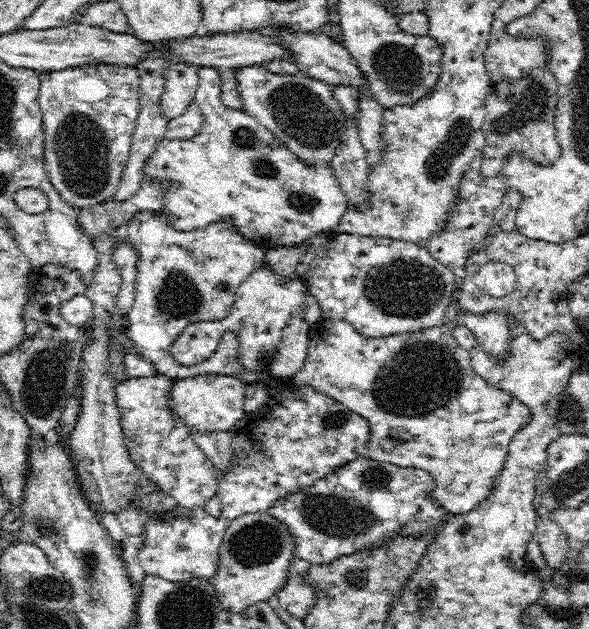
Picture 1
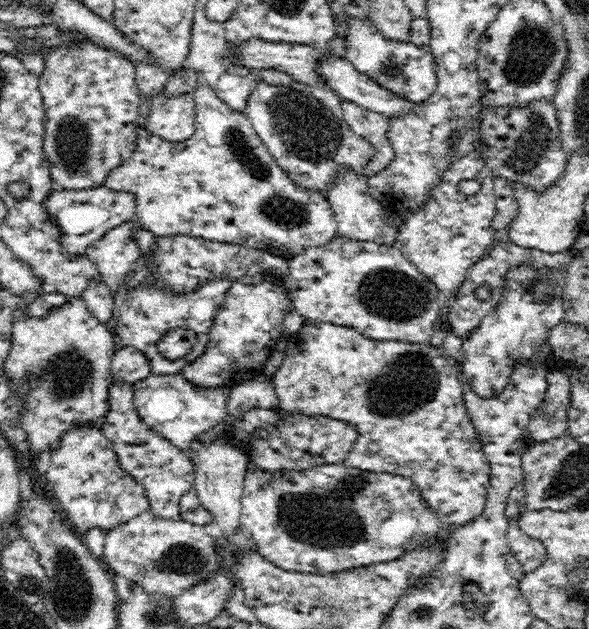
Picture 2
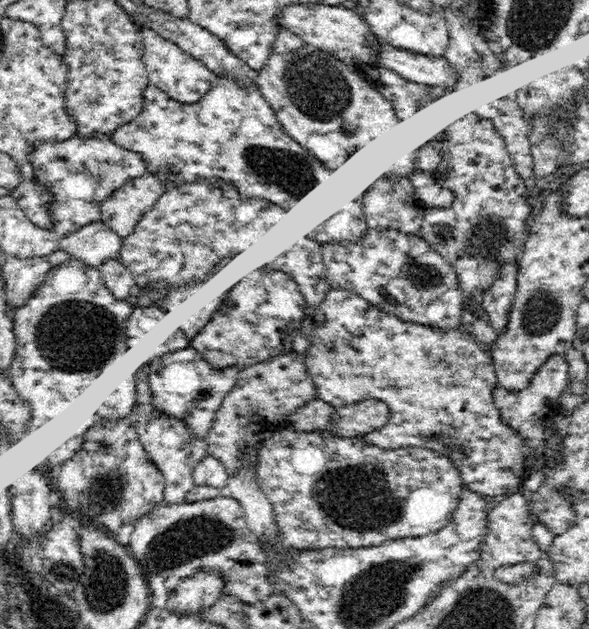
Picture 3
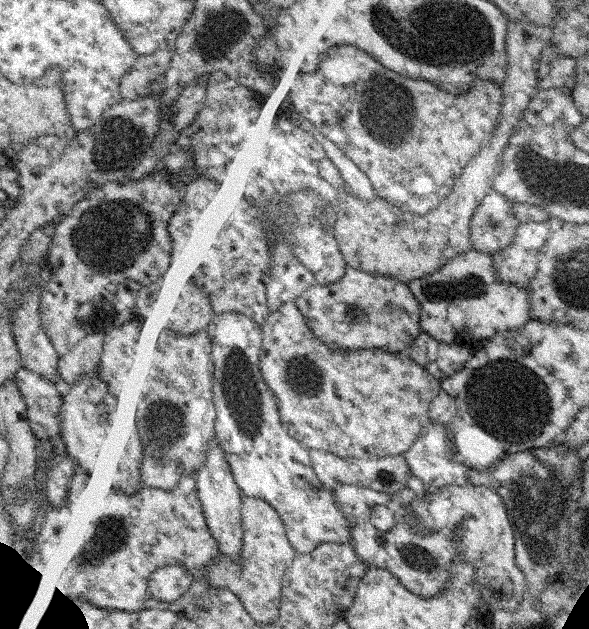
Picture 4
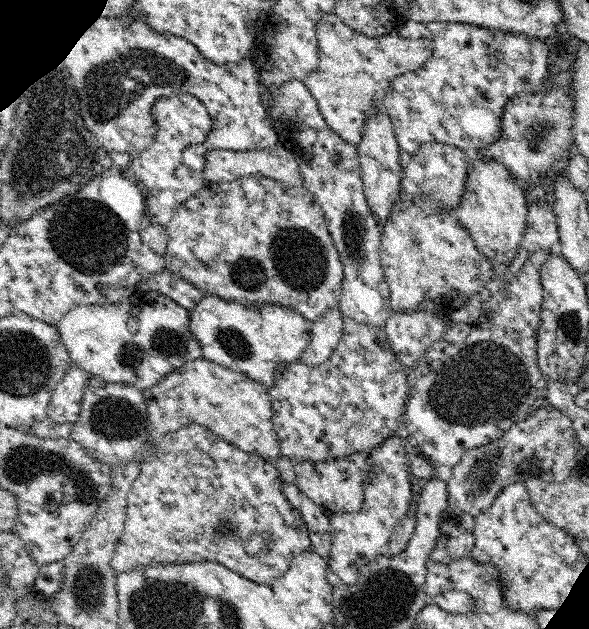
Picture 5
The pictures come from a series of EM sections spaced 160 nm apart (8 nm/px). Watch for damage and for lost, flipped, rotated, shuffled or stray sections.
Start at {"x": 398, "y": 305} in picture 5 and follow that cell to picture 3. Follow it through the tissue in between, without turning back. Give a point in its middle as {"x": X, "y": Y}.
{"x": 332, "y": 112}

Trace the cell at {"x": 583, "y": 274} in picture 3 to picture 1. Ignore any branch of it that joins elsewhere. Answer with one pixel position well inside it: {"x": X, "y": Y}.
{"x": 491, "y": 331}

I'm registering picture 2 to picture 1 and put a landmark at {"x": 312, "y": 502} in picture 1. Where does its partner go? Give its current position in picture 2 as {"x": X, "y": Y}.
{"x": 288, "y": 505}

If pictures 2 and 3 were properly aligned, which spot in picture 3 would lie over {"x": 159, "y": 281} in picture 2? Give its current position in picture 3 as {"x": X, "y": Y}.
{"x": 169, "y": 243}

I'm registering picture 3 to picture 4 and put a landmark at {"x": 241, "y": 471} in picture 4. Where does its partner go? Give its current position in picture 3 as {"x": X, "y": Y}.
{"x": 235, "y": 110}

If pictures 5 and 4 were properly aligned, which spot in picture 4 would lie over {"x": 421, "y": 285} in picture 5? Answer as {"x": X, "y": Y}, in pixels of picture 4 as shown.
{"x": 178, "y": 341}

